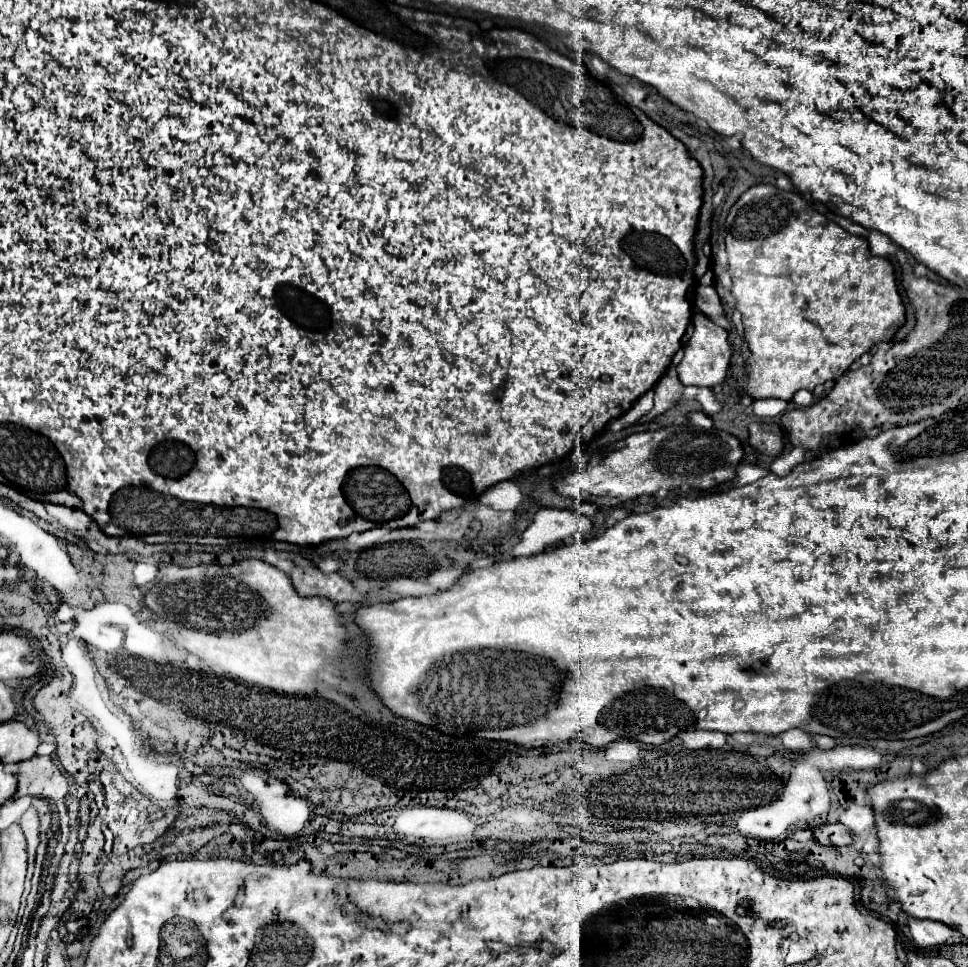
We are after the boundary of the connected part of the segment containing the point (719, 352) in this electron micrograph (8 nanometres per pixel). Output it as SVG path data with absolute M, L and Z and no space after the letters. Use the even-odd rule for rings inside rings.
M696 313L692 317L694 323L694 331L688 339L688 345L684 347L684 355L676 367L678 371L678 379L684 385L700 385L700 387L714 387L718 383L724 381L726 371L728 371L728 363L730 363L730 353L732 353L732 345L728 343L728 333L712 323L704 313Z

